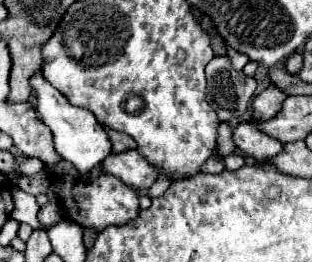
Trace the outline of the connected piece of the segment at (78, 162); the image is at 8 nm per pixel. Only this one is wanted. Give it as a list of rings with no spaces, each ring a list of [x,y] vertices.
[[[37,73],[31,79],[31,85],[37,91],[37,111],[43,117],[41,121],[53,133],[57,153],[65,161],[71,161],[79,169],[79,173],[81,173],[79,179],[81,181],[87,181],[87,173],[111,153],[111,141],[107,139],[107,131],[103,129],[103,125],[97,123],[97,119],[95,119],[95,115],[91,115],[91,111],[71,105],[51,83],[47,83],[43,79],[43,75]]]

